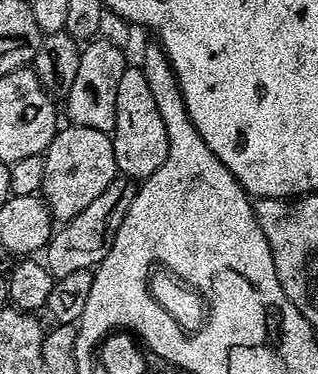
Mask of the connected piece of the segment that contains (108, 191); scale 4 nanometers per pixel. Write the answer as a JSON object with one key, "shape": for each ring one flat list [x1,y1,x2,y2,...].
{"shape":[[122,174,116,175,115,180,109,182,104,192,98,198,93,198,93,202,89,202,81,214,54,229,45,249,45,263,56,280,77,270,99,267,113,246,113,238,117,238,117,230,121,230,121,222,125,222,125,214,129,214,129,206,133,206,136,187,136,181]]}

